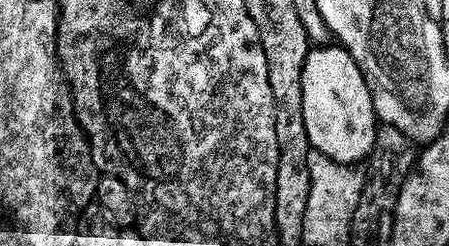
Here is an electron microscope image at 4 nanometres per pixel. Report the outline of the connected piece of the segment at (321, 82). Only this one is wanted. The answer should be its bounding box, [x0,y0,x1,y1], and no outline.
[303,42,378,165]

